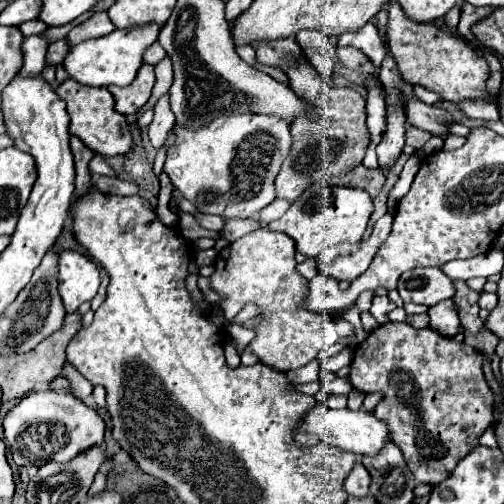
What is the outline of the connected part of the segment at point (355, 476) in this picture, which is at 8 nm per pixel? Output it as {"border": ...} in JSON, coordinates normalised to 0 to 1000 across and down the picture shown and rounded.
{"border":[[[706,915],[702,931],[694,935],[694,942],[683,954],[683,974],[698,986],[726,986],[730,982],[730,962],[734,962],[734,942],[718,927],[718,919]]]}

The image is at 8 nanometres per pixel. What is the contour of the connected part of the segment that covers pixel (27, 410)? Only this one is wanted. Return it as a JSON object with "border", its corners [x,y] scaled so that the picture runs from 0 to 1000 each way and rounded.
{"border":[[[95,772],[52,784],[28,812],[20,812],[8,827],[8,863],[32,923],[83,927],[95,915],[131,919],[175,895],[175,887],[198,887],[206,879],[206,835],[183,808],[171,808],[147,784]]]}

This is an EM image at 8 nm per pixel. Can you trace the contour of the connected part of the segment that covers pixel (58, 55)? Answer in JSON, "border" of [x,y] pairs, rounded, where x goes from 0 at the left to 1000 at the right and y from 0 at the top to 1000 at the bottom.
{"border":[[[119,77],[119,81],[103,85],[95,93],[95,105],[91,105],[91,129],[119,129],[131,117],[131,105],[135,105],[131,77]]]}

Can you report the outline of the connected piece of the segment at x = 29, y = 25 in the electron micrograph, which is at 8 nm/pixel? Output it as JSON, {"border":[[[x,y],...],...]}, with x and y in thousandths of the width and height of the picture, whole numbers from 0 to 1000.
{"border":[[[75,38],[71,42],[52,42],[52,46],[44,46],[40,50],[40,62],[56,73],[56,69],[79,69],[79,65],[87,65],[95,54],[87,54]]]}

